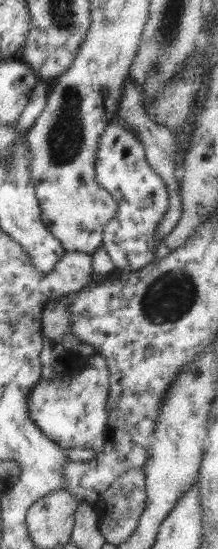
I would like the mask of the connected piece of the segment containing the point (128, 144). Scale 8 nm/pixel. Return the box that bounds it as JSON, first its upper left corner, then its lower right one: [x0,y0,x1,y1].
[94,122,169,272]

